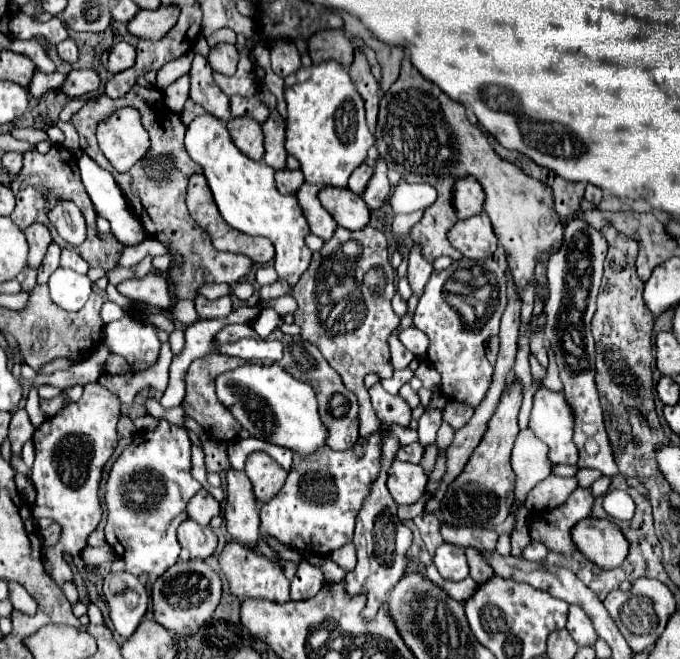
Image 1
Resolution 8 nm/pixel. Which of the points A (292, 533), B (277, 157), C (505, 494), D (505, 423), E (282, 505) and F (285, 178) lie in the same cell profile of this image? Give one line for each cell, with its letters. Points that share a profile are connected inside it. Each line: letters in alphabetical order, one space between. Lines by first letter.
A E
B
C D
F

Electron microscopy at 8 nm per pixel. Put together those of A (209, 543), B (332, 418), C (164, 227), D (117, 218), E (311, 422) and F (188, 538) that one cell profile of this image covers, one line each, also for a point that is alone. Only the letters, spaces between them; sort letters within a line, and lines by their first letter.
A F
B
C
D
E

